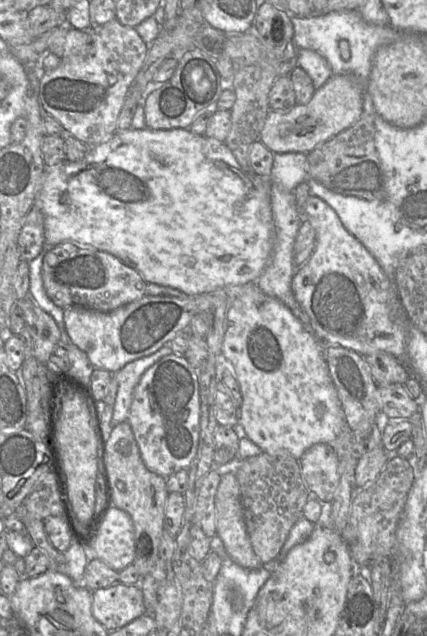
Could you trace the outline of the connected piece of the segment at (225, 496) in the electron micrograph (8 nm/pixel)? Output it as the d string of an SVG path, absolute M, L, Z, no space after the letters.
M227 473L221 476L221 481L215 497L216 507L216 534L223 542L224 548L230 558L243 568L256 569L262 562L255 554L248 537L244 520L240 484L237 476Z

